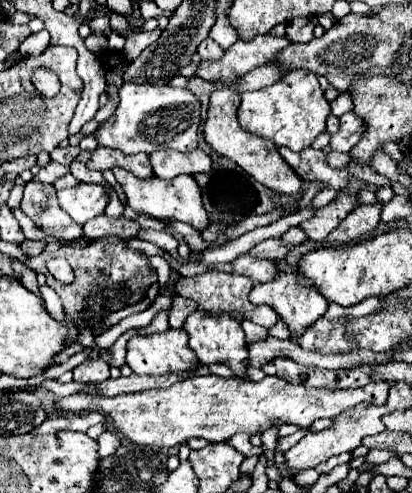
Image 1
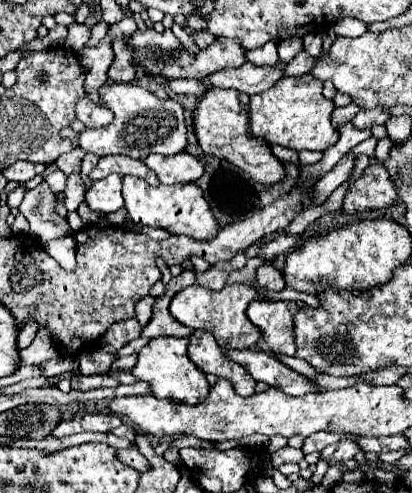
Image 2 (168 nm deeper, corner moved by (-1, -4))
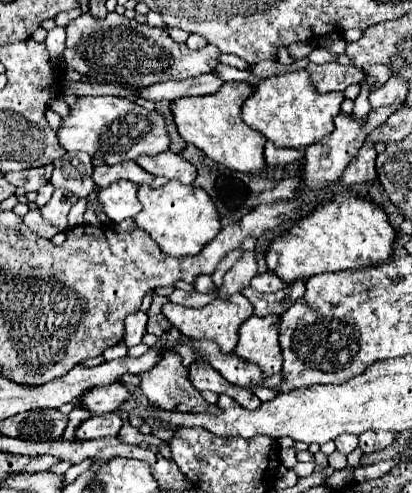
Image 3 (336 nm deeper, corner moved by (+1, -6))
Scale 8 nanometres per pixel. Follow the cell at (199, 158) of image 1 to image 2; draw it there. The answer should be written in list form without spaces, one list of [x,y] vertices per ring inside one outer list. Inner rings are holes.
[[[177,153],[171,157],[149,155],[145,163],[149,169],[157,173],[163,185],[189,183],[189,181],[197,181],[203,175],[203,163],[189,153]]]

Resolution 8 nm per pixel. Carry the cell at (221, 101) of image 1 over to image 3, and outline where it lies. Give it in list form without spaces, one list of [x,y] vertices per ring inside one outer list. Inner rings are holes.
[[[227,81],[225,87],[221,87],[221,91],[213,95],[183,97],[173,101],[171,113],[179,135],[187,143],[201,149],[215,163],[221,163],[241,173],[261,173],[265,169],[263,147],[267,139],[261,133],[247,127],[241,119],[241,105],[247,101],[249,95],[253,95],[253,91],[255,87],[247,81]]]

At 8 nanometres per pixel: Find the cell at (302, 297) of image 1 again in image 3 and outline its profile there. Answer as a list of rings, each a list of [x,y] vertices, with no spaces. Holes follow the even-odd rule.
[[[251,317],[239,329],[239,343],[235,355],[247,363],[259,365],[265,377],[277,375],[281,371],[281,349],[279,349],[279,317]]]

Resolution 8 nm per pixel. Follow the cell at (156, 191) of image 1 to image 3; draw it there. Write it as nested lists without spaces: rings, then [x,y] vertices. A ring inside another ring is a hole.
[[[169,181],[165,187],[153,189],[147,185],[139,187],[139,201],[143,211],[135,217],[135,223],[145,229],[151,239],[171,257],[189,257],[199,255],[199,251],[219,233],[221,223],[213,201],[195,185],[183,185],[177,181]]]

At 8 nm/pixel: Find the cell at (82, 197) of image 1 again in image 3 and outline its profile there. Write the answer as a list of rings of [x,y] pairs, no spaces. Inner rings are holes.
[[[115,181],[111,187],[101,189],[99,201],[103,203],[105,215],[115,223],[133,219],[141,211],[141,203],[137,199],[137,185],[131,181]]]

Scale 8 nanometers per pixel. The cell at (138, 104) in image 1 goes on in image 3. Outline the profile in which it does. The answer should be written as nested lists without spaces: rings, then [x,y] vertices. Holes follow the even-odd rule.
[[[79,97],[69,109],[69,115],[63,117],[57,139],[65,151],[85,151],[107,165],[137,159],[139,155],[157,155],[169,149],[163,117],[157,111],[145,111],[125,97]]]

